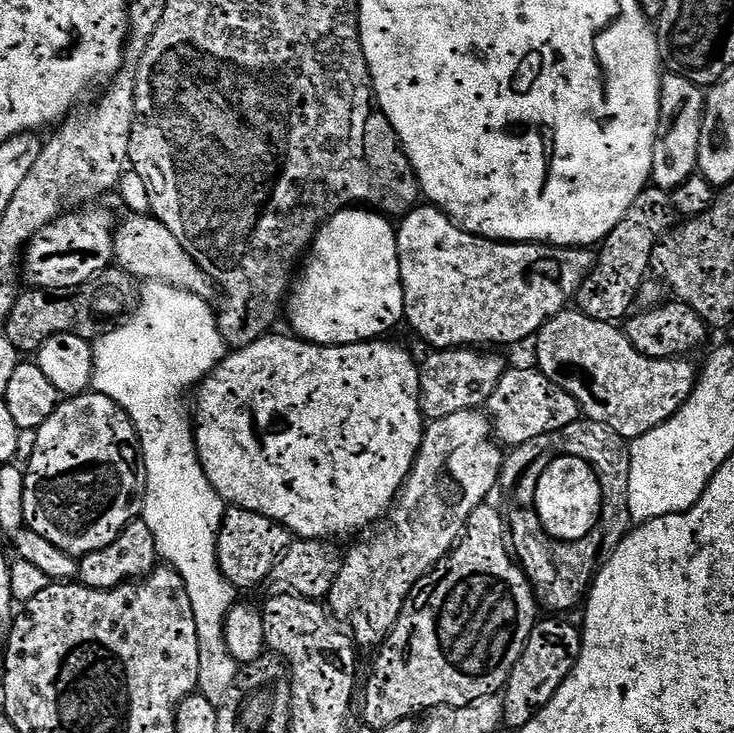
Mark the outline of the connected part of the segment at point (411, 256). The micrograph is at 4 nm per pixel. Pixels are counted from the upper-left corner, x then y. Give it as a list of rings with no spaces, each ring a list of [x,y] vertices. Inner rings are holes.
[[[417,206],[403,217],[398,226],[398,239],[400,241],[400,265],[404,279],[404,306],[406,309],[407,323],[412,323],[412,328],[426,340],[433,349],[459,348],[461,346],[496,346],[492,344],[516,344],[519,340],[531,341],[539,333],[548,320],[559,315],[569,307],[568,304],[580,292],[584,279],[591,277],[592,268],[591,251],[583,248],[553,248],[551,244],[514,244],[502,240],[488,240],[485,236],[476,236],[461,228],[447,212],[440,211],[435,206]]]

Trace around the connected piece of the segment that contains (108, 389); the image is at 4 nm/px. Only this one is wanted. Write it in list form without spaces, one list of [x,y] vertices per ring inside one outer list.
[[[159,282],[145,283],[142,292],[147,299],[143,301],[139,311],[92,344],[93,367],[90,384],[95,391],[111,398],[132,420],[145,457],[195,457],[196,429],[194,416],[190,411],[190,393],[224,361],[230,348],[224,343],[217,313],[214,308],[212,312],[213,305],[209,301],[176,288],[173,284]]]

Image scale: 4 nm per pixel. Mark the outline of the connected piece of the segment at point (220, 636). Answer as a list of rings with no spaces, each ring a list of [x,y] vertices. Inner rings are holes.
[[[203,474],[197,476],[156,476],[149,475],[148,496],[144,499],[142,518],[146,526],[150,526],[150,534],[154,534],[156,551],[165,565],[171,566],[184,582],[186,594],[190,594],[190,606],[194,606],[194,624],[198,626],[200,639],[200,669],[198,670],[198,692],[210,703],[220,706],[224,699],[229,699],[236,686],[238,665],[230,654],[230,646],[226,646],[224,623],[230,610],[238,603],[238,589],[226,578],[220,568],[220,527],[224,522],[226,501],[220,492]]]

